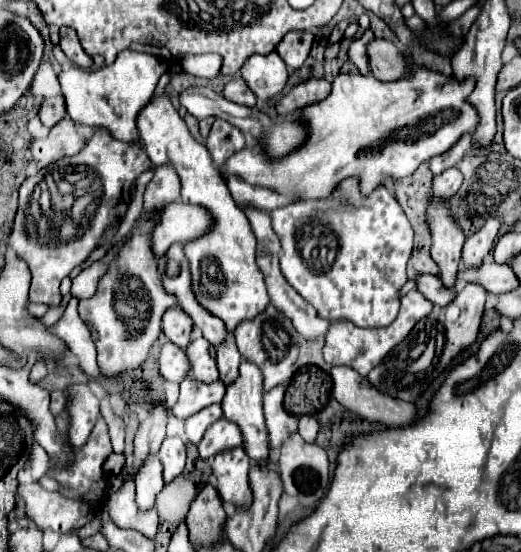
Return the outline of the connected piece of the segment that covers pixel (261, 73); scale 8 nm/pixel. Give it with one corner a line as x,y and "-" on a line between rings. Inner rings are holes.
276,50
268,54
248,56
246,62
240,66
240,74
258,100
268,100
278,96
284,90
288,78
286,64

